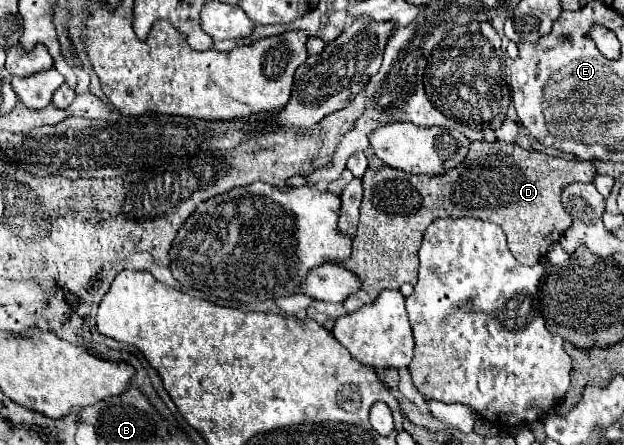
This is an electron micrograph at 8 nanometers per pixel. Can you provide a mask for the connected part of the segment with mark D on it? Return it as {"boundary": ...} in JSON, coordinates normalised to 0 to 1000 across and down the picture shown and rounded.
{"boundary":[[[758,317],[752,330],[748,353],[736,375],[726,375],[723,384],[710,393],[659,393],[649,384],[633,384],[620,375],[607,353],[591,353],[591,375],[582,398],[582,452],[579,452],[579,488],[572,506],[572,524],[566,537],[566,564],[563,578],[550,600],[569,609],[579,618],[582,649],[575,663],[563,663],[556,681],[556,699],[572,699],[582,685],[601,676],[607,667],[607,654],[617,649],[639,649],[646,636],[668,636],[668,600],[671,600],[671,555],[681,515],[691,497],[704,488],[764,488],[796,501],[816,546],[816,560],[822,578],[838,596],[857,596],[864,582],[877,573],[877,560],[899,537],[899,528],[915,510],[915,488],[899,461],[899,425],[912,411],[931,407],[944,411],[954,393],[954,375],[947,362],[909,362],[896,353],[883,353],[873,344],[864,344],[857,335],[838,335],[825,321],[809,317]]]}

